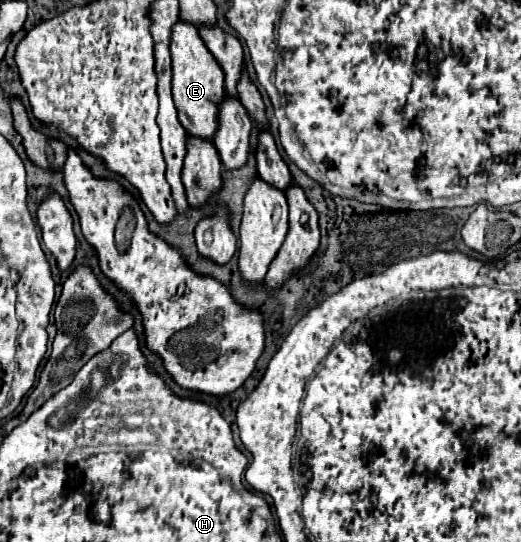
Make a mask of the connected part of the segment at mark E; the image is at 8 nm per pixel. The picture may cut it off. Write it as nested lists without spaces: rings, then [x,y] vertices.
[[[178,22],[172,28],[172,92],[178,110],[178,120],[186,128],[188,136],[212,140],[218,130],[218,108],[226,98],[224,90],[224,72],[220,72],[214,56],[204,48],[202,38],[188,24]]]

